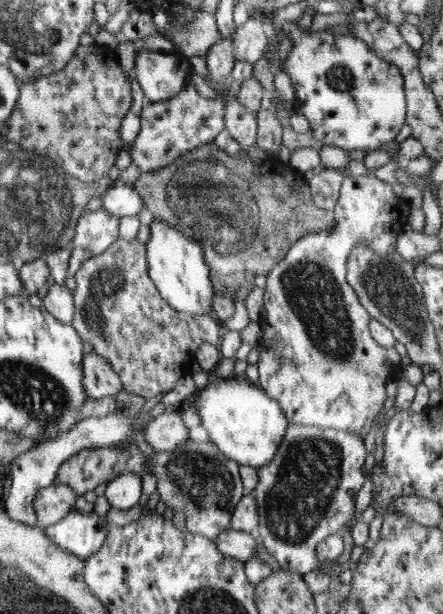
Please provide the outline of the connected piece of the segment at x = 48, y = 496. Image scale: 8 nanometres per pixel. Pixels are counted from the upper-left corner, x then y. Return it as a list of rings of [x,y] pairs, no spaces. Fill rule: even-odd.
[[[51,483],[38,491],[34,498],[37,525],[43,529],[59,522],[75,509],[76,492],[69,485]]]

